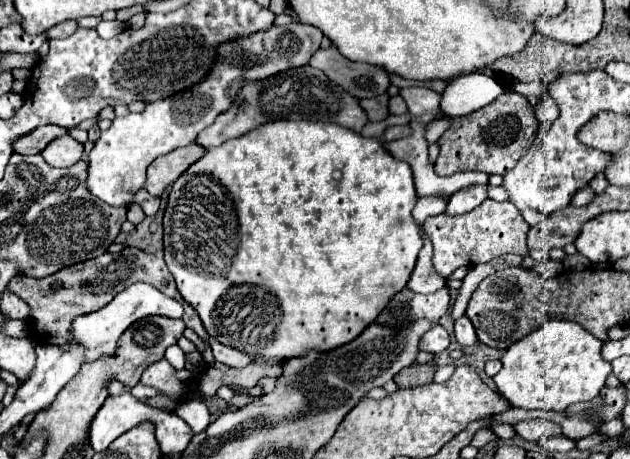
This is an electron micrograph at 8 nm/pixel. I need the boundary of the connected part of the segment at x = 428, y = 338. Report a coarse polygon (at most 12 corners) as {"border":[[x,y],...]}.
{"border":[[441,324],[427,330],[419,350],[439,354],[449,346],[449,334]]}

